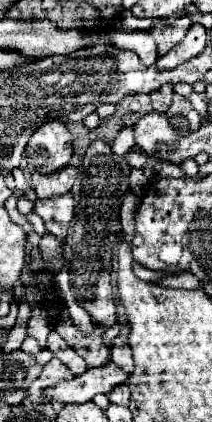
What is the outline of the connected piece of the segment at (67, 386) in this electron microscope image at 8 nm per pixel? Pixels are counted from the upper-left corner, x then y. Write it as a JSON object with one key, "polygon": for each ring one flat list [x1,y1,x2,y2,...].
{"polygon":[[111,362,109,366,89,368,71,380,63,380,55,388,47,388,45,398,59,398,65,404,83,404,93,400,95,394,109,394,115,386,125,384,127,378,129,374]]}

